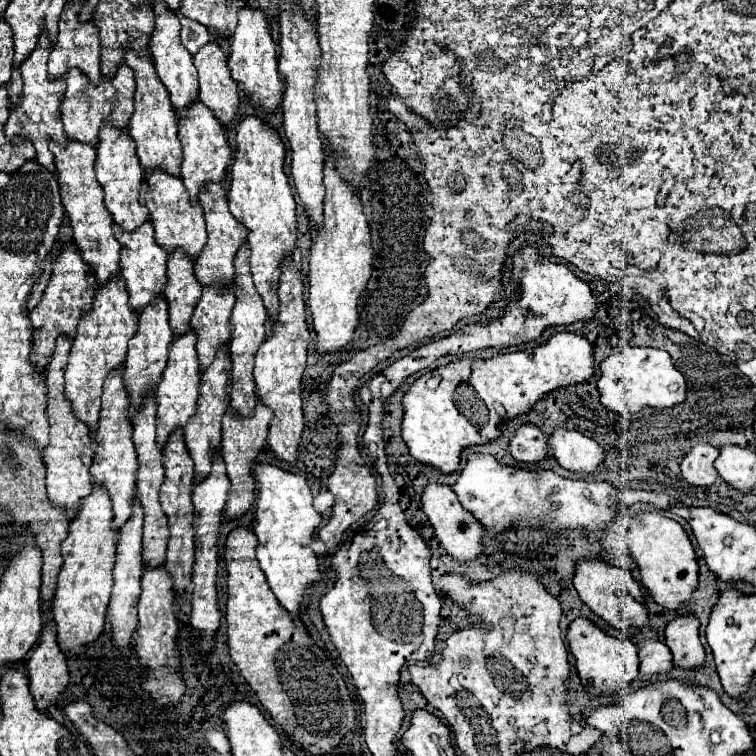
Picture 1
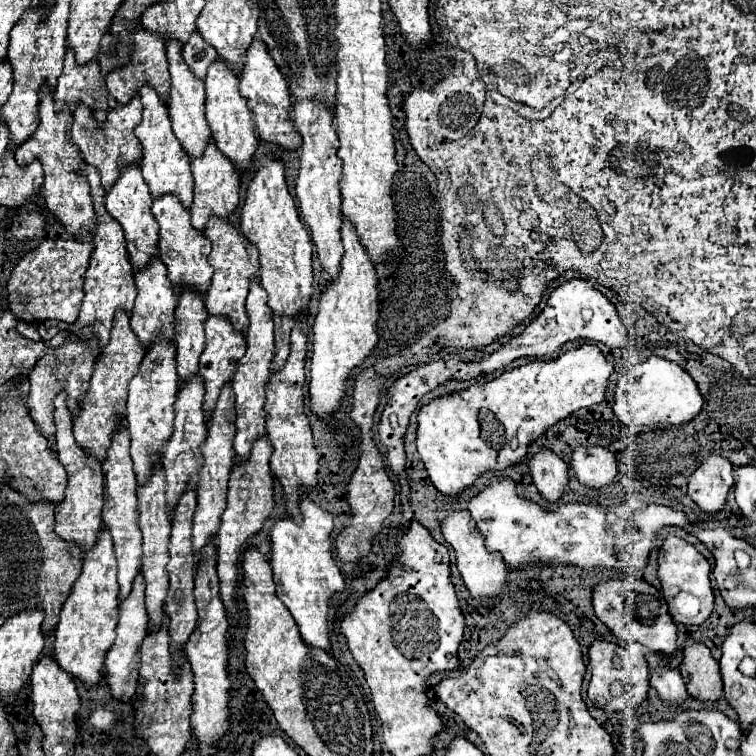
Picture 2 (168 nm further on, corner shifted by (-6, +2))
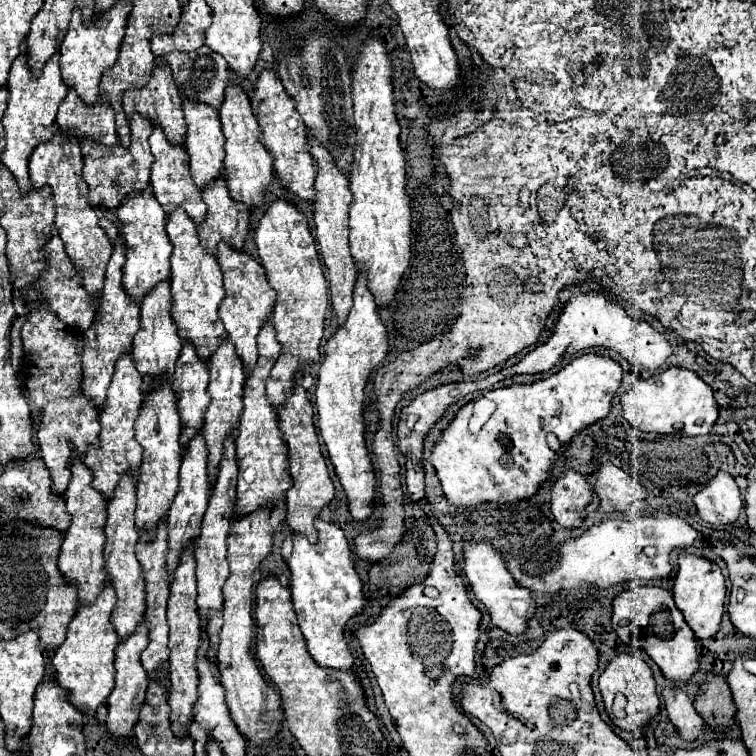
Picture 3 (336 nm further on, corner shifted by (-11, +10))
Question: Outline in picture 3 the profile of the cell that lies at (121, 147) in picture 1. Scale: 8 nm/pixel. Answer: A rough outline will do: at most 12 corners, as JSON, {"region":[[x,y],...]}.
{"region":[[152,190],[116,208],[132,302],[170,280],[172,242]]}

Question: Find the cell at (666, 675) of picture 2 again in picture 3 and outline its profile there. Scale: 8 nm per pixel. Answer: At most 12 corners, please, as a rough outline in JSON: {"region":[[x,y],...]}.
{"region":[[664,688],[664,706],[678,736],[696,742],[704,720],[678,688]]}

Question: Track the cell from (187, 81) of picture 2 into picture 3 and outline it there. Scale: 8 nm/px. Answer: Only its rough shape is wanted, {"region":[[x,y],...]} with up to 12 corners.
{"region":[[184,100],[190,174],[200,190],[224,176],[218,112]]}

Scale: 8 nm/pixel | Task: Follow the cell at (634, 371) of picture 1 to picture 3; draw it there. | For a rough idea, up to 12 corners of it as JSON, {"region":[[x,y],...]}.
{"region":[[668,368],[622,396],[640,432],[708,434],[718,420],[712,388]]}

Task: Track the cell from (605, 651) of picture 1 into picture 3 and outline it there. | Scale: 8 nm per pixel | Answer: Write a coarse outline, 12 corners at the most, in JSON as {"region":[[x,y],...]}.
{"region":[[616,654],[600,674],[604,708],[626,696],[616,726],[634,732],[660,710],[650,666]]}

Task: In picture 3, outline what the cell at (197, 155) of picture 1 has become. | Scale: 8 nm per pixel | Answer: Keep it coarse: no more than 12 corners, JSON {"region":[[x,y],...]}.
{"region":[[226,180],[202,190],[208,206],[200,246],[242,250],[250,214],[230,198]]}

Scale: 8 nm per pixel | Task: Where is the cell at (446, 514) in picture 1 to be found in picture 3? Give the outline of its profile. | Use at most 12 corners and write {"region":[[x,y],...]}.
{"region":[[464,542],[466,576],[492,624],[524,634],[528,588],[492,544]]}

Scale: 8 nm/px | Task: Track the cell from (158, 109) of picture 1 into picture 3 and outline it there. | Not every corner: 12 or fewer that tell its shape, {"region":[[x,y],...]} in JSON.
{"region":[[150,136],[150,186],[166,214],[182,208],[196,226],[206,204],[190,176],[188,154]]}

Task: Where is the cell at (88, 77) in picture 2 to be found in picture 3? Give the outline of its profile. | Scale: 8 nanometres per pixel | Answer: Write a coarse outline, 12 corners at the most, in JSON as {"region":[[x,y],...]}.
{"region":[[72,88],[56,126],[68,138],[118,142],[108,102],[88,106]]}

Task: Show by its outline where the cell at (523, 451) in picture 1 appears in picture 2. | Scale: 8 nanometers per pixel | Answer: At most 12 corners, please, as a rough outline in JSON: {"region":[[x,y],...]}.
{"region":[[545,446],[529,458],[529,472],[545,500],[567,486],[569,466]]}

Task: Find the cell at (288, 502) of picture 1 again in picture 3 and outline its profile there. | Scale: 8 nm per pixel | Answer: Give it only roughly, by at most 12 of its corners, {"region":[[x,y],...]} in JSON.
{"region":[[344,532],[294,534],[292,602],[310,656],[352,672],[344,638],[364,610]]}

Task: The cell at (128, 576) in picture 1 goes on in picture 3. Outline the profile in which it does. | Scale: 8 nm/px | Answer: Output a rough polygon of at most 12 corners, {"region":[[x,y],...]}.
{"region":[[146,622],[116,648],[108,732],[132,738],[148,676]]}

